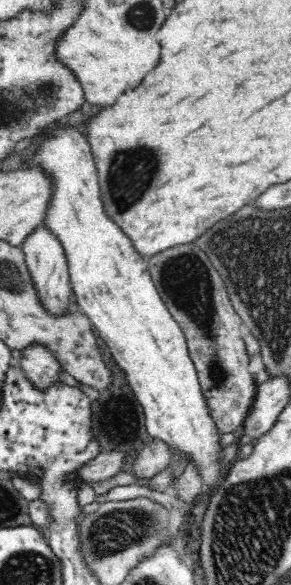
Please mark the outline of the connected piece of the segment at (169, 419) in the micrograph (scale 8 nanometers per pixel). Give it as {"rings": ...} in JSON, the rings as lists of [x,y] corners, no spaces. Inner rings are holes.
{"rings":[[[61,118],[52,121],[48,127],[17,146],[17,150],[26,143],[36,144],[36,151],[24,157],[22,167],[36,166],[52,180],[52,195],[41,226],[49,229],[64,248],[69,282],[78,309],[88,317],[96,333],[106,343],[111,357],[124,371],[128,387],[144,409],[148,433],[181,451],[182,456],[191,455],[190,461],[199,467],[203,489],[212,492],[225,473],[224,468],[218,466],[218,439],[221,435],[208,414],[208,404],[202,394],[196,368],[188,355],[186,336],[158,294],[146,259],[134,250],[130,238],[122,232],[118,224],[104,213],[96,165],[86,139],[77,127],[67,125],[67,120]]]}

